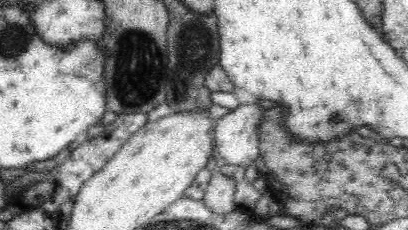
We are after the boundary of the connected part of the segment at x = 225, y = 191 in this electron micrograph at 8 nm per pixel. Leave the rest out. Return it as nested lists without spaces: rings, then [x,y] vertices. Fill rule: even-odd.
[[[219,168],[212,171],[202,201],[215,214],[229,214],[236,211],[234,203],[235,183],[230,176],[225,176]]]

